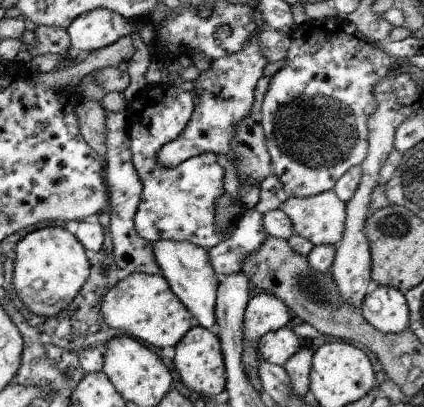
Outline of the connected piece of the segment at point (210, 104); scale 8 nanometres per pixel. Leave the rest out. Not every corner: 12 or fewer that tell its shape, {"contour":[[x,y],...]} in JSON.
{"contour":[[256,31],[192,81],[200,101],[160,149],[172,168],[202,153],[240,161],[236,129],[250,115],[268,60]]}

